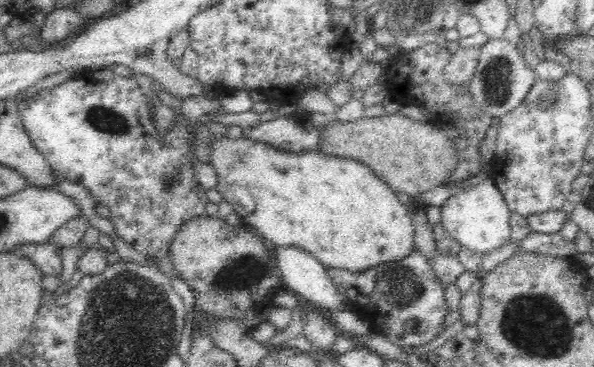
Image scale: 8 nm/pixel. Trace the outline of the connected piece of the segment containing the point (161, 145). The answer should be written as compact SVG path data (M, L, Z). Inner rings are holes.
M106 68L90 69L82 72L75 72L75 76L70 80L65 81L63 84L55 86L53 88L45 88L40 90L32 97L28 97L22 102L16 104L18 107L18 113L22 117L22 123L24 123L24 129L26 133L32 139L32 143L36 145L36 149L44 155L48 164L54 169L56 175L63 176L66 180L74 184L84 186L88 192L90 192L95 203L108 206L110 210L109 220L114 226L114 234L118 238L122 238L128 246L132 246L136 252L141 252L144 255L153 257L154 259L166 260L170 252L170 244L172 238L176 236L176 232L189 218L204 215L204 207L212 199L209 192L205 187L198 183L196 174L194 174L194 159L192 159L192 144L190 144L190 138L196 140L196 156L198 156L198 162L202 164L208 164L210 162L210 144L214 140L214 134L210 131L210 128L200 121L188 124L188 122L182 117L172 121L168 127L168 132L162 137L156 131L156 125L154 124L154 112L152 112L152 105L148 103L148 98L138 86L138 83L131 77L117 76L112 71Z

